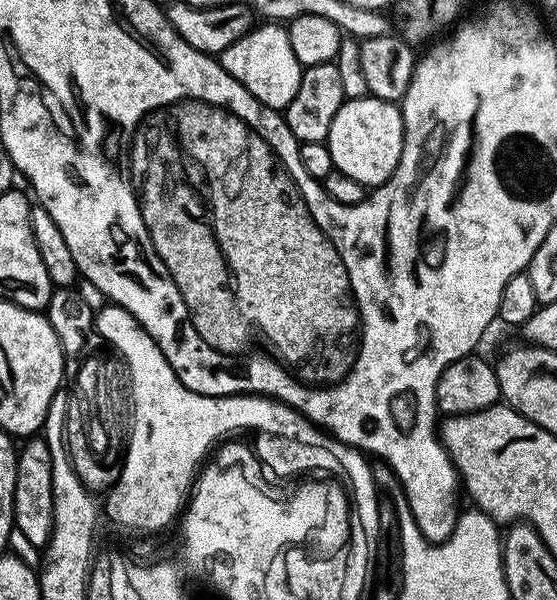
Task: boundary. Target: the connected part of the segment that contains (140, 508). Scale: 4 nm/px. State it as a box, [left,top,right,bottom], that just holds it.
[94,304,290,525]

